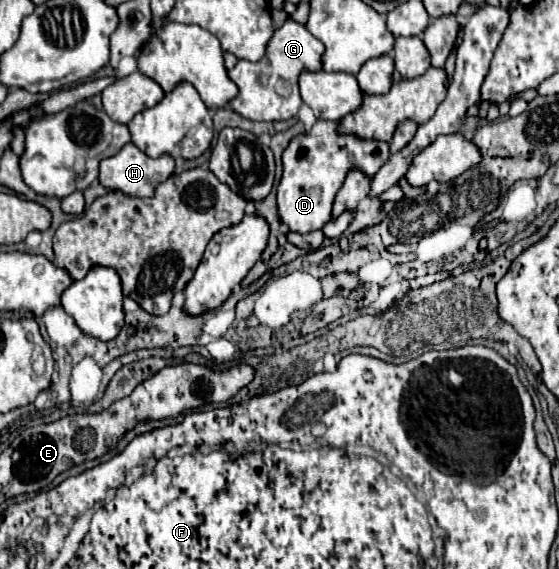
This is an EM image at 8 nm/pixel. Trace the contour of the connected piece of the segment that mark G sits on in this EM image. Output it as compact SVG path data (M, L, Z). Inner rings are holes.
M287 20L279 30L275 30L269 46L267 46L267 54L265 58L261 58L259 62L249 62L249 60L239 60L237 66L233 70L229 70L229 78L239 86L239 94L237 98L231 102L231 108L235 112L239 112L241 116L249 118L249 120L289 120L293 116L297 116L303 100L299 94L299 74L309 70L309 72L319 72L321 66L321 54L325 52L325 46L313 36L309 34L309 30L303 24L297 24L295 20Z

